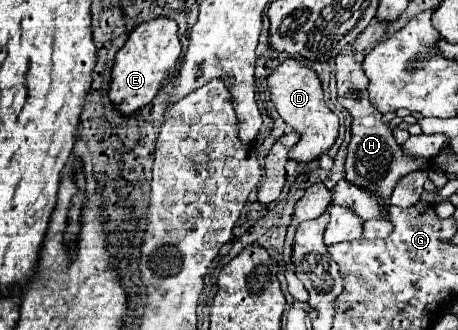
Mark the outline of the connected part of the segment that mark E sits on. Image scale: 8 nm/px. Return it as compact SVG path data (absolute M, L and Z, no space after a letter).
M155 18L149 22L139 24L131 34L125 46L117 52L115 64L111 70L111 84L109 84L109 100L117 112L123 116L131 116L149 104L161 84L167 82L171 70L177 64L181 54L181 42L177 38L177 24L171 18Z

